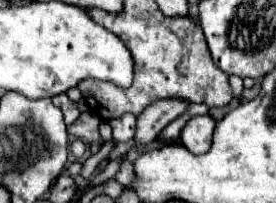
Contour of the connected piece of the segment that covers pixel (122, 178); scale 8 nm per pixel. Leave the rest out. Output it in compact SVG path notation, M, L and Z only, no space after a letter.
M124 160L122 164L120 164L120 170L118 170L118 174L116 174L116 180L122 184L122 186L128 186L132 180L134 180L134 170L132 170L132 162L128 162L128 160Z

